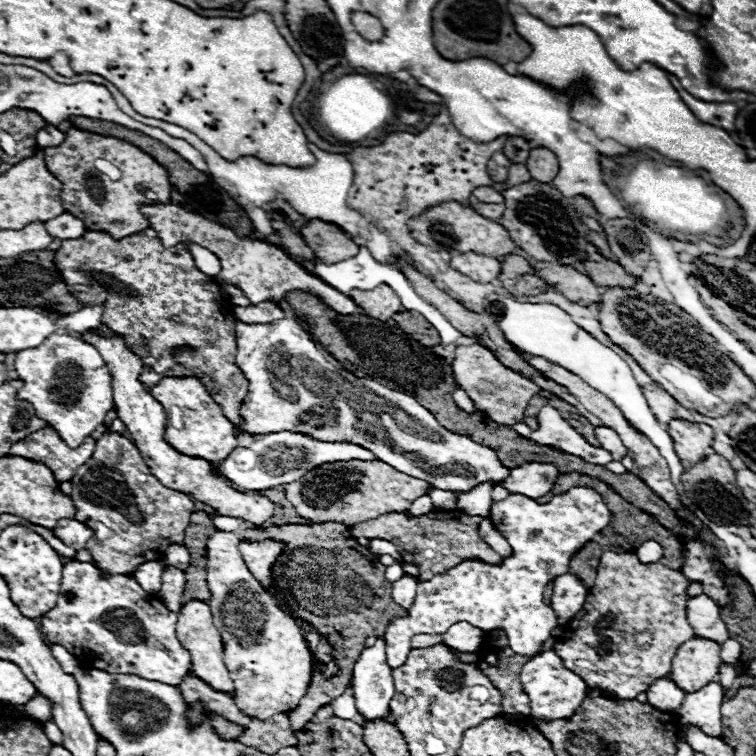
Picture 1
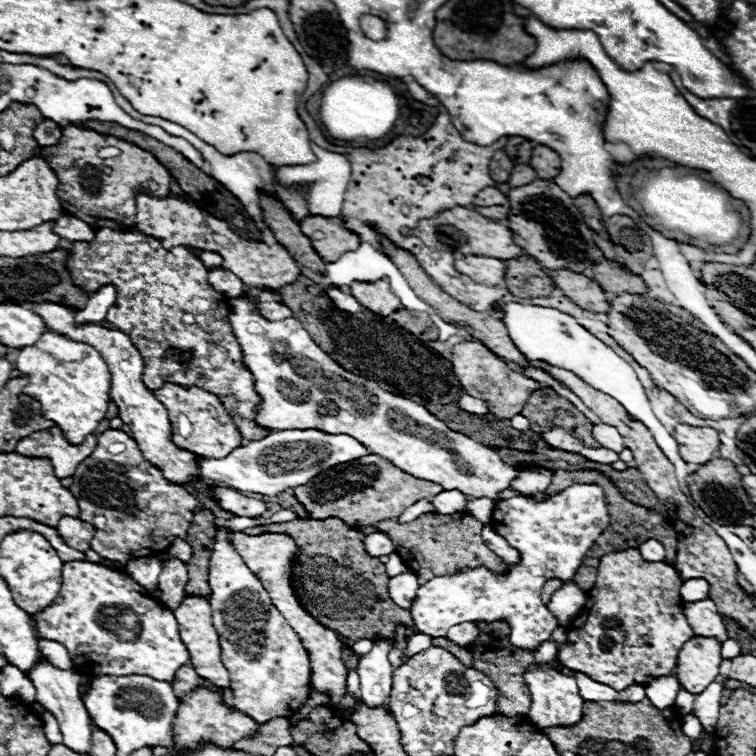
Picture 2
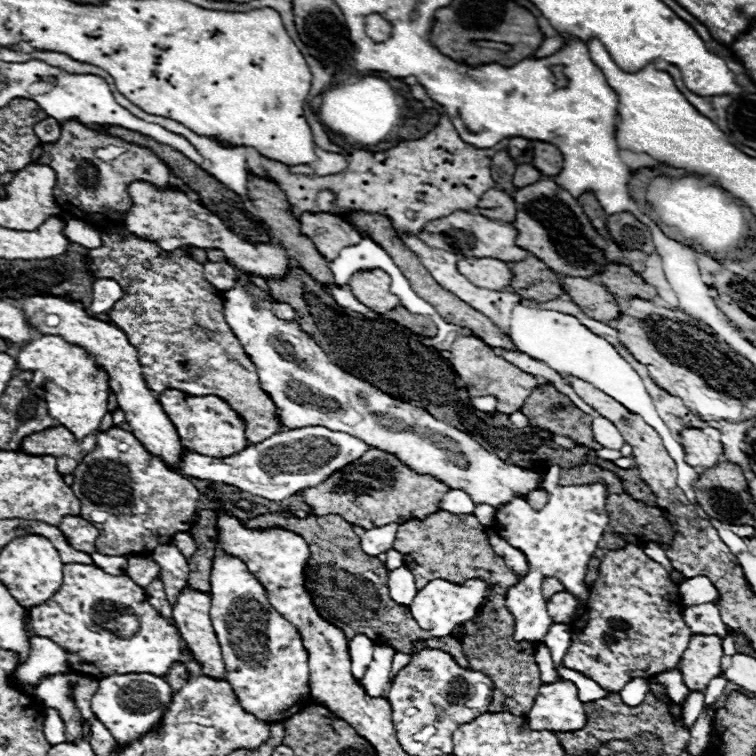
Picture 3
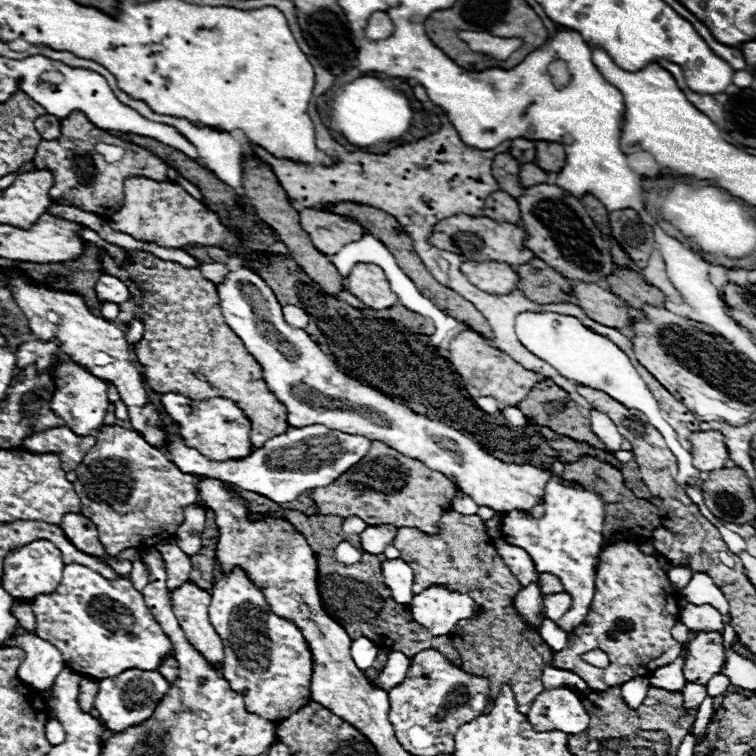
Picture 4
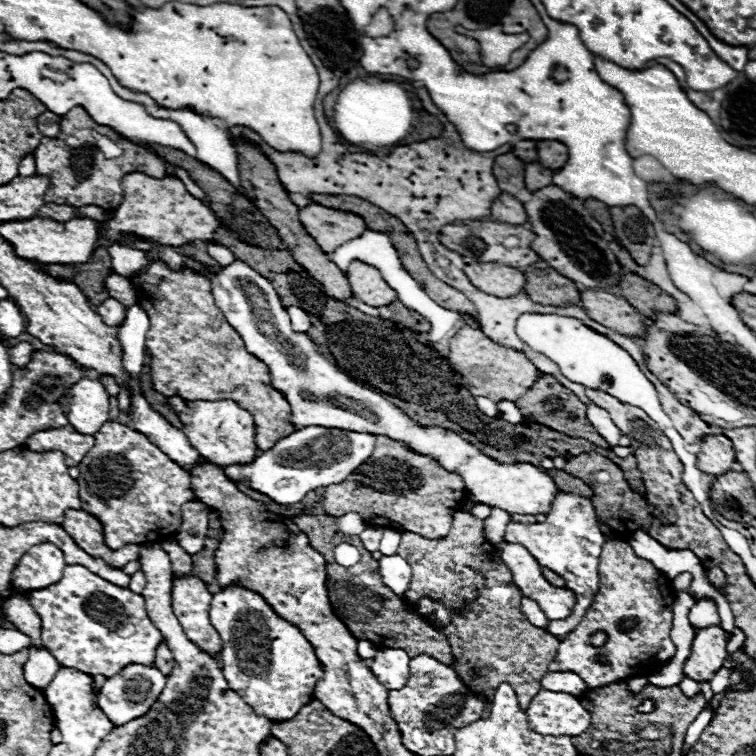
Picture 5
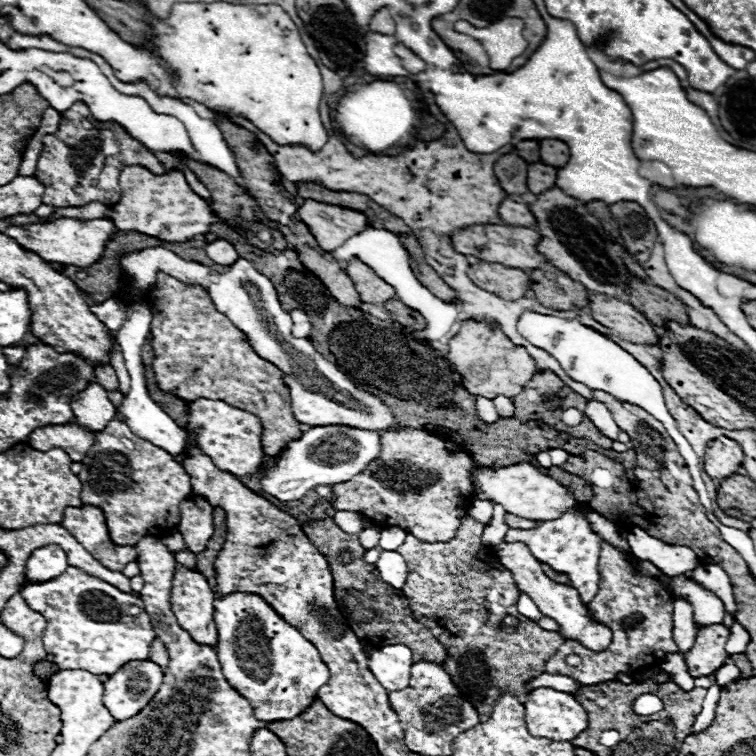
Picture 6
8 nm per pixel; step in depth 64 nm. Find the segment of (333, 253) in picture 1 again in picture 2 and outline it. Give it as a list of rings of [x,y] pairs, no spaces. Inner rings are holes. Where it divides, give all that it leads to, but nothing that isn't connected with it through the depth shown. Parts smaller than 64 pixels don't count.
[[[306,216],[300,220],[300,228],[324,262],[336,262],[344,252],[356,250],[360,244],[358,234],[348,230],[338,218]]]

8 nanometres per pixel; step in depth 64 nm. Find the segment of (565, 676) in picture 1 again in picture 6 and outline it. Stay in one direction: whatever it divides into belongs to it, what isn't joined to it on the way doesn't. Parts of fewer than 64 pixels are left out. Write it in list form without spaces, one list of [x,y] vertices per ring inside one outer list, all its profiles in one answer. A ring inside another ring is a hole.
[[[536,688],[536,690],[532,690],[524,706],[526,706],[526,728],[532,736],[570,742],[580,732],[584,732],[586,726],[588,726],[588,716],[586,716],[586,710],[580,706],[580,702],[572,694],[558,692],[554,688]]]

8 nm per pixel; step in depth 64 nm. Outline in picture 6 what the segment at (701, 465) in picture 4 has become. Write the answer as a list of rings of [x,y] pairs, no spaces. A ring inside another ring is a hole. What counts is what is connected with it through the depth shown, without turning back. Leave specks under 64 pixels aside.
[[[718,438],[714,440],[704,458],[704,470],[710,478],[724,480],[728,474],[736,474],[736,470],[742,466],[744,454],[742,446],[730,438]]]

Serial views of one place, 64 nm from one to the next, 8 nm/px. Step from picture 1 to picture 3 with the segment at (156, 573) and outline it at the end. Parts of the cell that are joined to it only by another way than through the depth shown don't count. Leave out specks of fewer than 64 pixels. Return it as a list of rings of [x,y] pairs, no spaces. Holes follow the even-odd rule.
[[[146,556],[128,558],[126,574],[142,588],[146,588],[156,578],[158,572],[160,572],[160,568],[158,568],[158,564],[152,558],[146,558]]]

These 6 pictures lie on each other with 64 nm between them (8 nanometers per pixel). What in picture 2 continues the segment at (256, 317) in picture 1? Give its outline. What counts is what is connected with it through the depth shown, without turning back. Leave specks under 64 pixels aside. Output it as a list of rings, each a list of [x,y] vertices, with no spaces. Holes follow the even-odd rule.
[[[262,302],[262,314],[268,320],[284,320],[284,318],[292,316],[290,308],[280,302]]]

